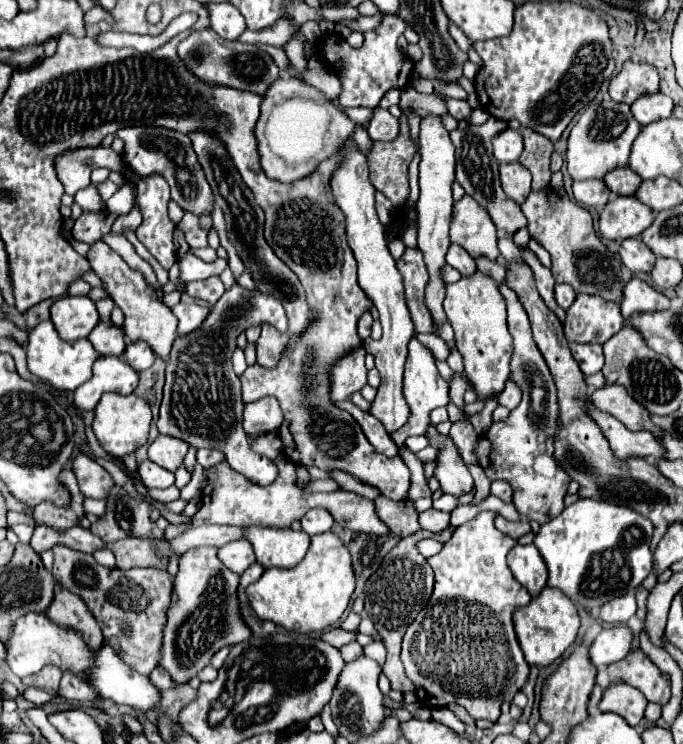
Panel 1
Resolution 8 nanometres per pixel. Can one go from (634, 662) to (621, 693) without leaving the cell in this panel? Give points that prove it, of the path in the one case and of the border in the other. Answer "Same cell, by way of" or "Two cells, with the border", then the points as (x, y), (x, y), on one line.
Two cells, with the border (603, 691), (617, 683), (629, 684), (640, 690), (649, 703)

